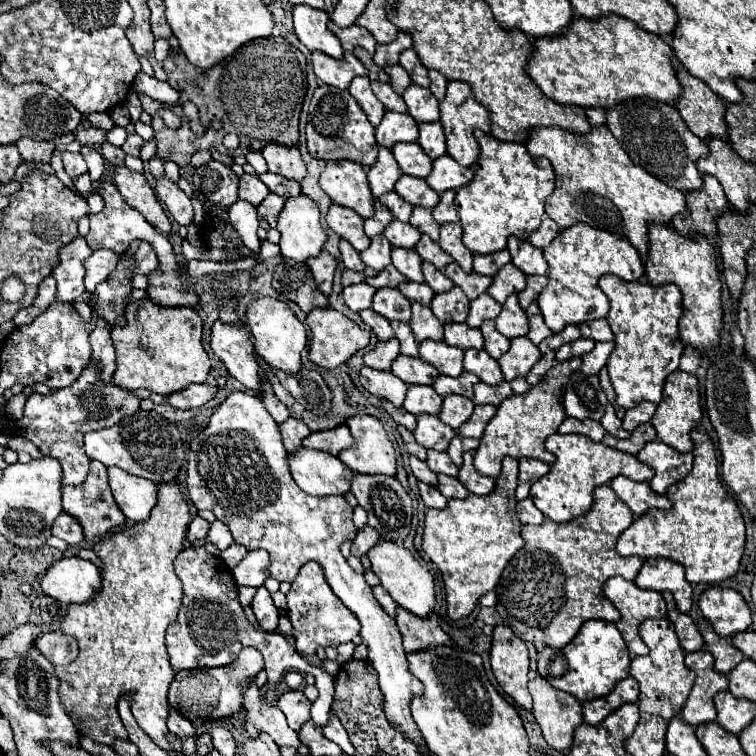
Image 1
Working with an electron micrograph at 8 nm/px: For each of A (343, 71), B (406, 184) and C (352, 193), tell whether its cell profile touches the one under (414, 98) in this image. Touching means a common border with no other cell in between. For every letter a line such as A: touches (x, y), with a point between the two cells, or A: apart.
A: apart
B: apart
C: apart

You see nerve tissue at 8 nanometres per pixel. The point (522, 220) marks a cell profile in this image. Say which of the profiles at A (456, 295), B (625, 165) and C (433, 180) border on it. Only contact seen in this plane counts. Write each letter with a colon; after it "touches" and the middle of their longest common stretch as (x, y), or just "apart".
A: apart
B: touches (552, 169)
C: touches (469, 181)

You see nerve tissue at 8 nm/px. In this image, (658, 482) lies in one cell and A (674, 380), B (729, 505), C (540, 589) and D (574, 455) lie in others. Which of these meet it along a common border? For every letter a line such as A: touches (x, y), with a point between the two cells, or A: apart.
A: touches (673, 447)
B: touches (686, 474)
C: apart
D: touches (648, 465)

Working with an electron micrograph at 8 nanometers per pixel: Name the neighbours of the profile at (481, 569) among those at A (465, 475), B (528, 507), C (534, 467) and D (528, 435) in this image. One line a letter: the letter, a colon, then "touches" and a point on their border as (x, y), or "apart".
A: touches (484, 494)
B: touches (516, 513)
C: touches (517, 480)
D: touches (501, 463)

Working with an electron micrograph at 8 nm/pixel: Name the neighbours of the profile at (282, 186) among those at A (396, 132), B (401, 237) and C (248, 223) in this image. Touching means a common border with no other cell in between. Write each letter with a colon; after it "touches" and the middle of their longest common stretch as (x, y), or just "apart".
A: apart
B: apart
C: apart

